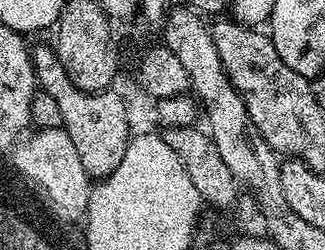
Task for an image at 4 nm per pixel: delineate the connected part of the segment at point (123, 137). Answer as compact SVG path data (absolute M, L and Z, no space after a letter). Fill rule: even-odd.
M44 44L31 49L32 68L36 71L36 82L39 91L50 94L58 102L62 114L63 130L70 134L70 142L74 142L74 150L78 150L78 158L82 166L86 166L89 177L103 178L109 176L122 162L122 154L126 154L126 146L130 139L128 132L128 108L120 101L116 90L106 92L87 92L78 90L74 82L62 70L55 51Z

